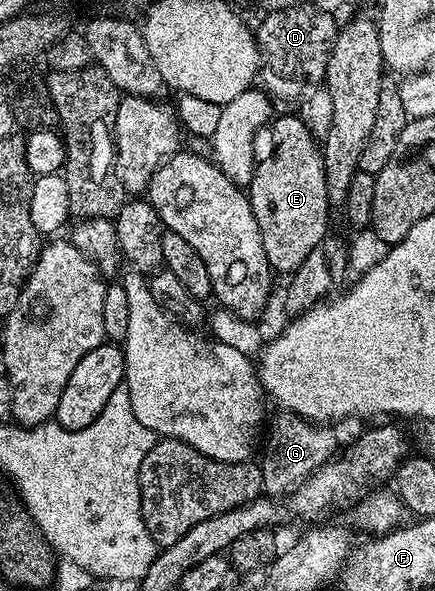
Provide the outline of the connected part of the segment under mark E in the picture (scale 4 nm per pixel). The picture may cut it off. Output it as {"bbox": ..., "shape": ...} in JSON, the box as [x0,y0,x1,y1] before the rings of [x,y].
{"bbox":[246,115,329,274],"shape":[[[299,115],[277,116],[271,122],[272,150],[261,165],[252,170],[246,196],[260,228],[262,247],[273,270],[291,274],[310,251],[329,236],[328,180],[324,170],[324,154]]]}

